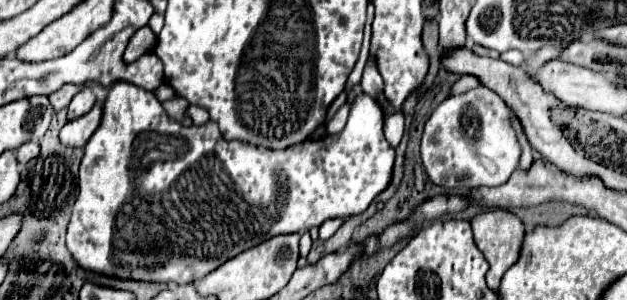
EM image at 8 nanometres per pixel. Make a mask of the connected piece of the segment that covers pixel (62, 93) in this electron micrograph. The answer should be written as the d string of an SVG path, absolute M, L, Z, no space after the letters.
M67 83L67 85L63 85L59 91L51 93L49 97L51 97L51 105L55 107L55 111L67 107L69 101L73 99L73 95L79 93L79 87L81 87L81 85L77 85L77 83Z

